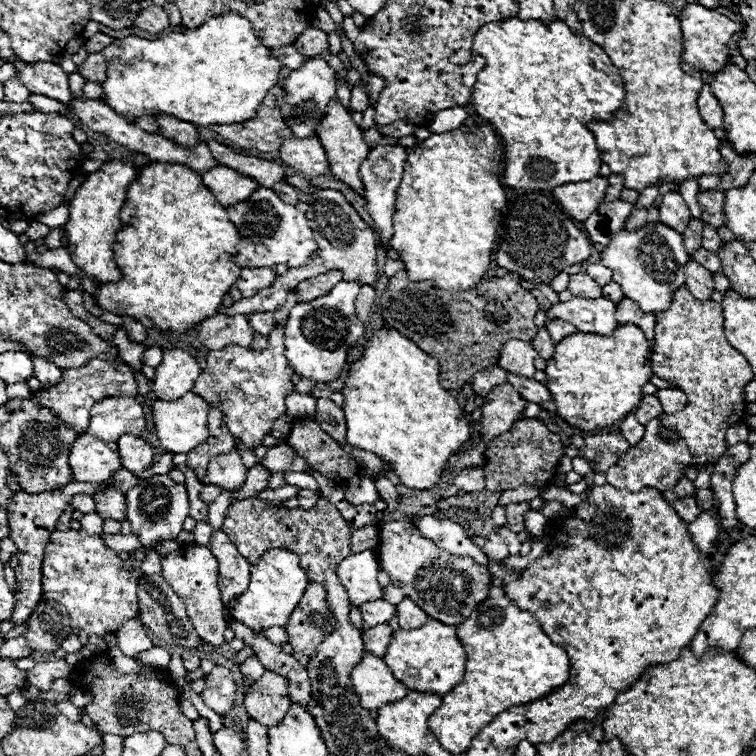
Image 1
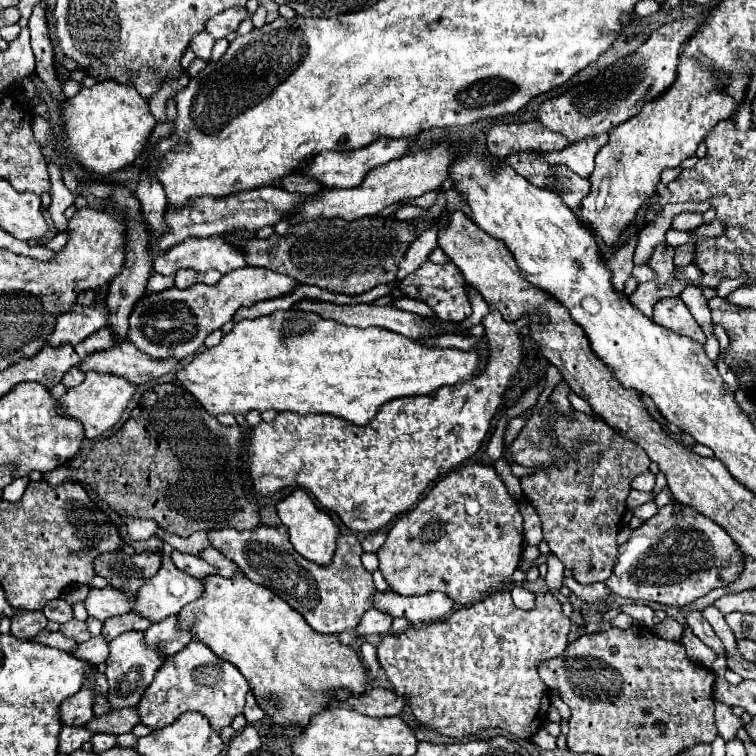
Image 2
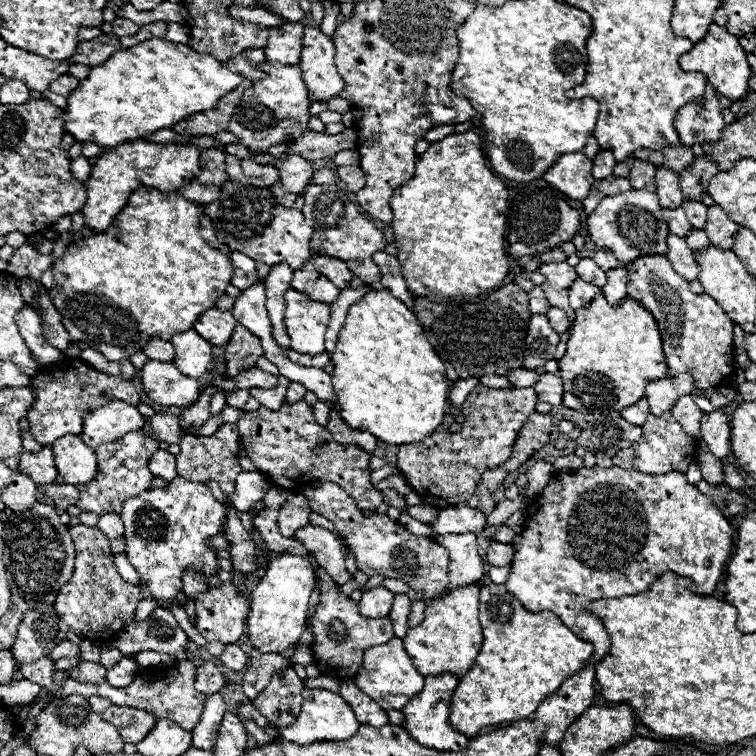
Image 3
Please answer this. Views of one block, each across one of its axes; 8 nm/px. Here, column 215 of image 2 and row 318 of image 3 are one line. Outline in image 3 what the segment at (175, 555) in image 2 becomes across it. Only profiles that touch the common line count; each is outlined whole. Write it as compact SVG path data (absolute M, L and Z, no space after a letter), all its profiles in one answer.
M546 282L542 284L542 290L546 292L550 304L556 306L556 308L560 308L560 310L564 310L566 316L568 316L568 322L572 322L572 320L574 320L574 310L572 310L570 304L568 304L568 292L554 292Z

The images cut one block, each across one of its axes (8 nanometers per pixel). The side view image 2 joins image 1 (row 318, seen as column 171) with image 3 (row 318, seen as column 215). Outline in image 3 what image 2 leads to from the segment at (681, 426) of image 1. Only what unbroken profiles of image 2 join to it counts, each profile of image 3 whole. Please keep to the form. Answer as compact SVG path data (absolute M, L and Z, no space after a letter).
M648 256L636 260L628 268L630 284L628 296L654 316L660 336L662 350L668 364L668 376L678 376L682 372L692 374L694 386L698 390L720 386L732 382L736 360L734 360L734 324L722 312L714 298L708 294L690 292L688 282L678 276L666 256Z

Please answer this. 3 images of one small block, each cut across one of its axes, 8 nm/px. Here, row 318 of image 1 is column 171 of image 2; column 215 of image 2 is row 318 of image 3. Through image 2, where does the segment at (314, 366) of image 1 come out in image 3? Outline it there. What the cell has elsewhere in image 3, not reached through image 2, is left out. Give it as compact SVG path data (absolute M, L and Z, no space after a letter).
M296 290L286 292L284 324L292 340L292 350L308 356L324 352L324 334L330 322L330 304L306 298Z

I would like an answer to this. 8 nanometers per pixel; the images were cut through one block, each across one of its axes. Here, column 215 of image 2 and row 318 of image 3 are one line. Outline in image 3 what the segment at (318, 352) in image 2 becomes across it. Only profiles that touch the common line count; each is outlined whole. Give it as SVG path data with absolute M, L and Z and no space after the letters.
M386 288L364 294L364 298L350 308L346 322L338 334L332 364L332 386L342 408L342 418L352 428L368 430L384 444L400 446L422 442L426 436L432 436L436 428L444 422L450 388L446 368L426 340L426 334L422 332L422 326L418 324L410 308L398 298L394 298Z

